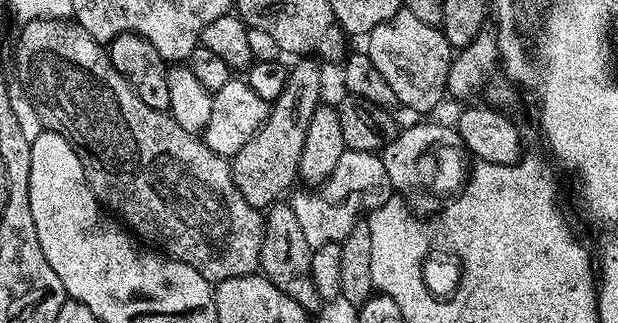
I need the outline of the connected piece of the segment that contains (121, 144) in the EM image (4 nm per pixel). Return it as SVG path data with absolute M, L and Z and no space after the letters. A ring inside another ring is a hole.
M36 19L24 24L20 29L22 30L21 36L17 39L17 79L21 82L20 90L28 97L35 113L41 118L42 128L46 131L58 131L63 137L67 137L67 141L75 149L79 161L83 161L83 173L87 177L89 188L93 191L97 202L108 208L130 232L136 233L146 244L160 249L171 259L191 265L191 269L198 271L200 275L209 280L210 284L216 285L222 283L224 279L254 274L261 265L261 246L265 240L266 216L258 208L252 207L243 197L243 193L237 191L230 160L211 150L205 144L204 138L183 129L183 125L176 123L172 115L159 109L151 109L151 105L139 101L135 89L131 89L131 85L125 77L111 65L108 50L102 44L96 43L91 37L91 33L87 33L87 29L80 27L76 21Z

